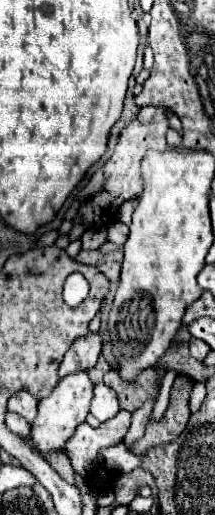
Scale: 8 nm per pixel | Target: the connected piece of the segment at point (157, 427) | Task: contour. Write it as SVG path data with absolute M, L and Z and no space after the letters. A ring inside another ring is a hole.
M179 373L173 386L175 386L175 390L171 388L169 408L165 410L161 420L149 418L145 436L133 446L133 454L139 456L141 452L145 452L145 448L149 448L153 444L171 442L173 438L177 438L185 430L189 414L191 414L189 406L187 406L187 398L189 398L189 392L193 388L193 382L189 376L183 376L183 373Z

